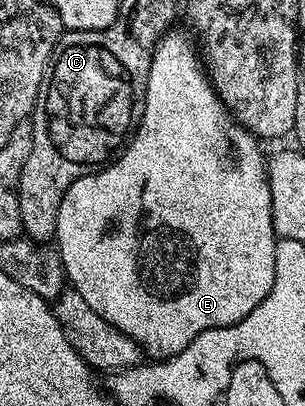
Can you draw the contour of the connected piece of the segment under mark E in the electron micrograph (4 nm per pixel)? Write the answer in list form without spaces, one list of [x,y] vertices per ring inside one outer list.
[[[176,32],[165,33],[152,50],[144,113],[140,116],[140,126],[132,134],[132,140],[111,165],[99,169],[97,173],[87,173],[85,177],[79,177],[74,183],[70,183],[58,207],[54,238],[55,248],[64,264],[65,278],[70,282],[71,288],[76,289],[102,319],[136,341],[152,359],[167,359],[178,355],[189,343],[198,339],[202,331],[221,329],[246,319],[246,315],[250,315],[250,311],[254,311],[254,307],[258,307],[258,303],[262,303],[262,299],[270,295],[270,287],[274,287],[274,251],[278,240],[272,222],[272,189],[268,186],[266,153],[260,150],[261,142],[251,131],[237,125],[232,112],[216,94],[193,38],[189,34],[188,38],[186,34]]]

